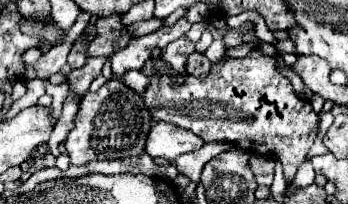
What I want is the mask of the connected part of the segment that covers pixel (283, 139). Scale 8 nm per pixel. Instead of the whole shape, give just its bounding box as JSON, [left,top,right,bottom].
[142,50,318,180]

